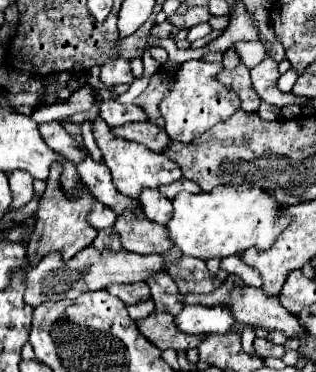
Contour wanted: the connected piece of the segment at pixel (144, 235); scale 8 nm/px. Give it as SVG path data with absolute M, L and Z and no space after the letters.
M140 209L125 210L113 226L121 238L121 246L137 254L161 254L171 248L171 240L165 226L149 220Z

